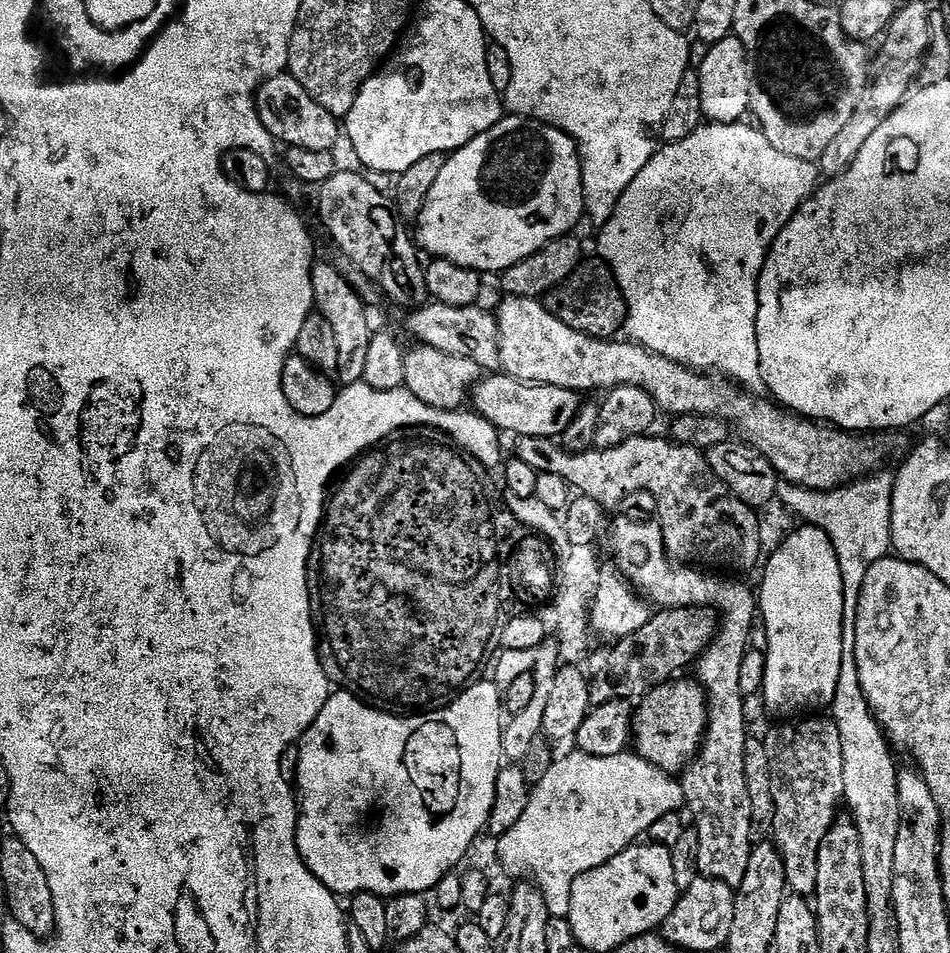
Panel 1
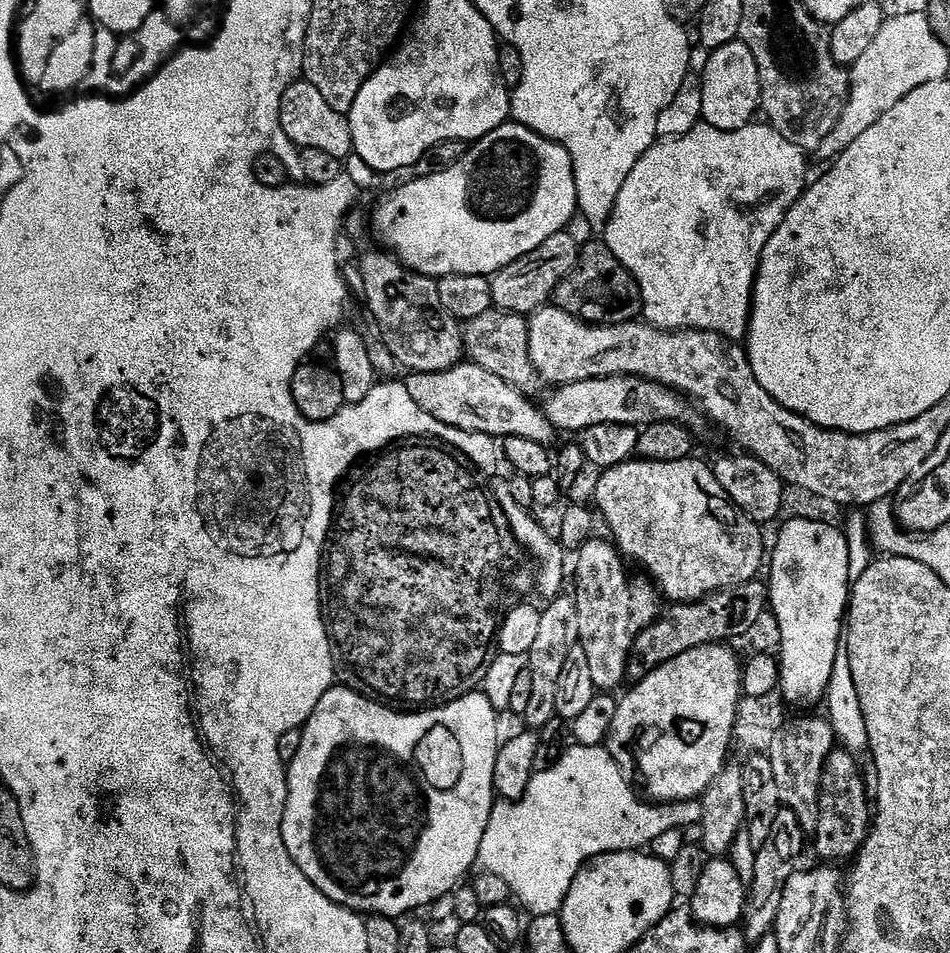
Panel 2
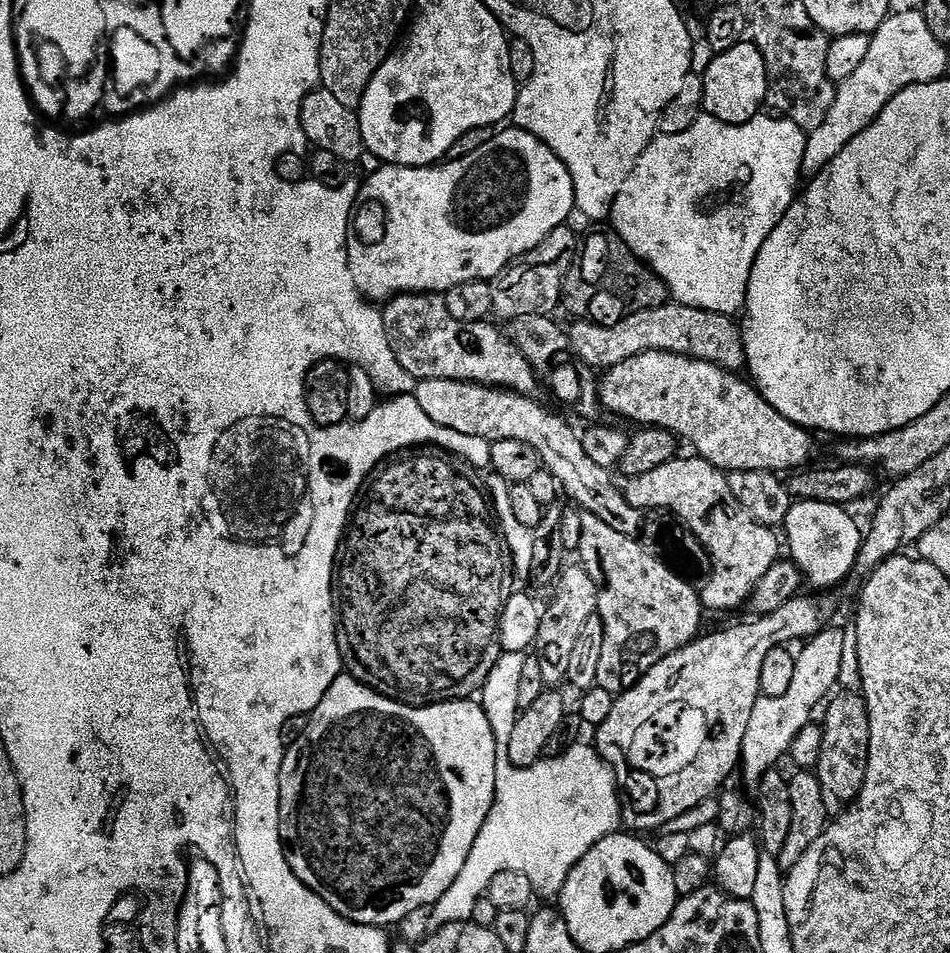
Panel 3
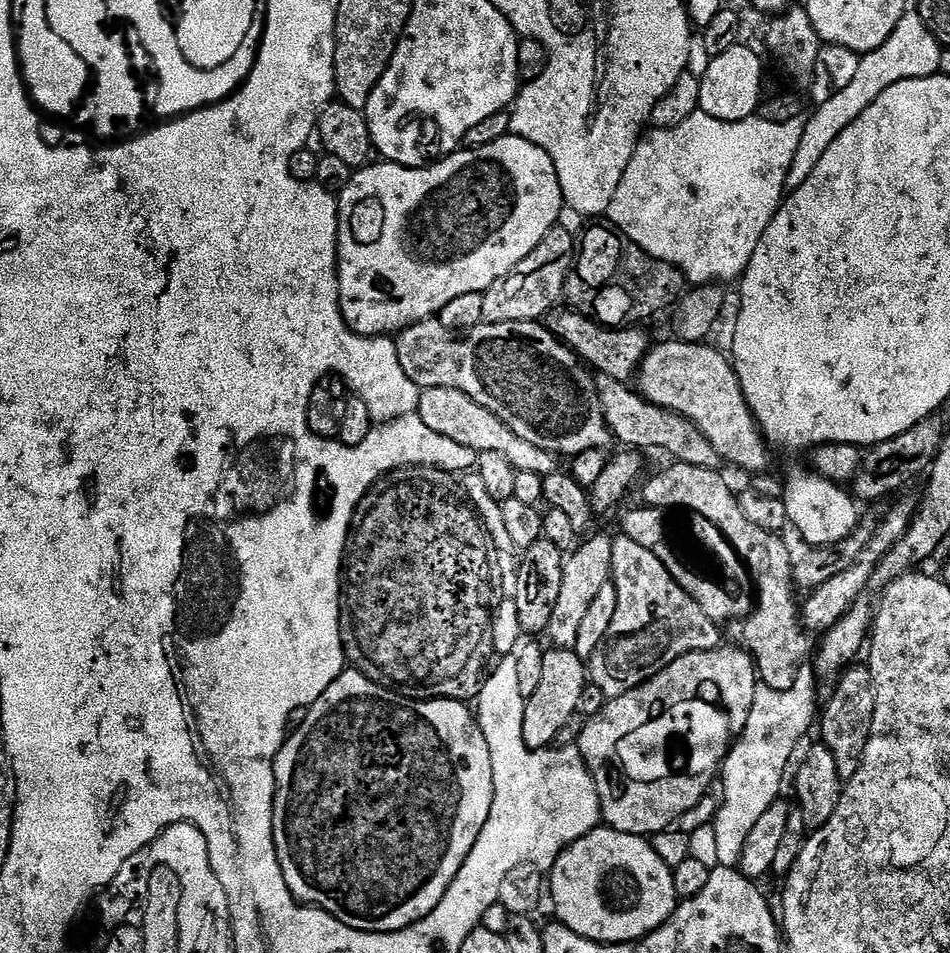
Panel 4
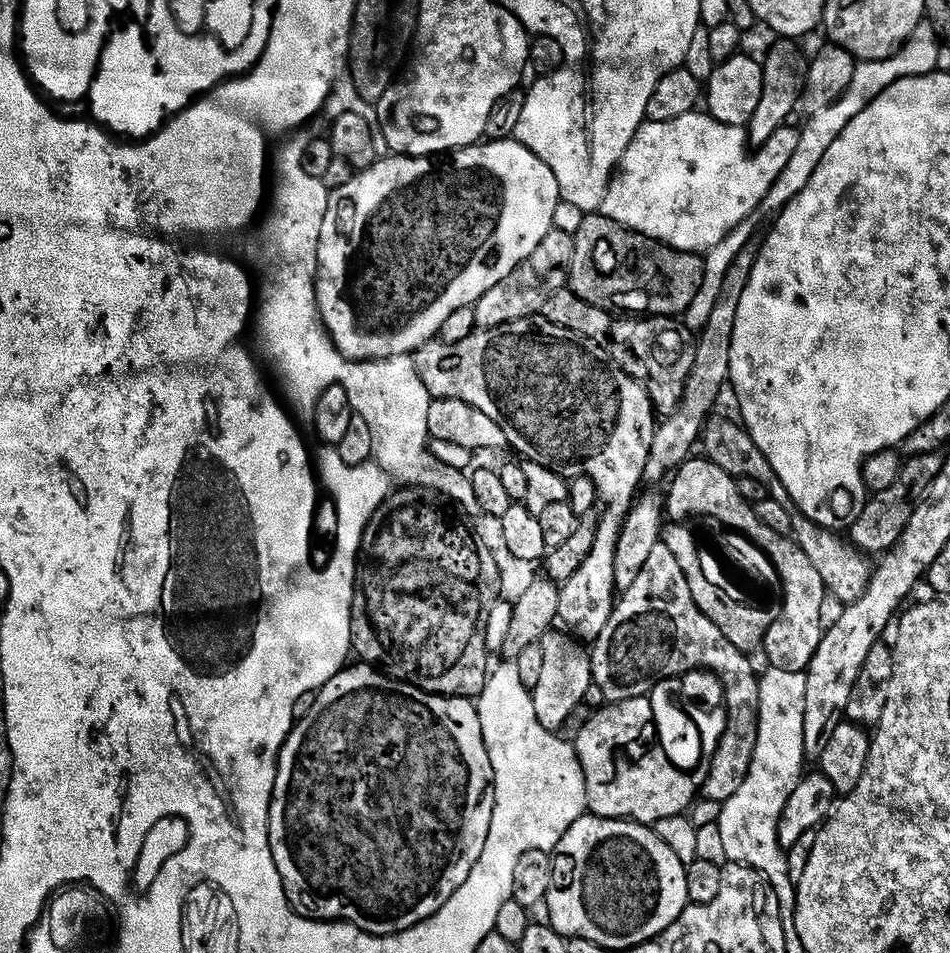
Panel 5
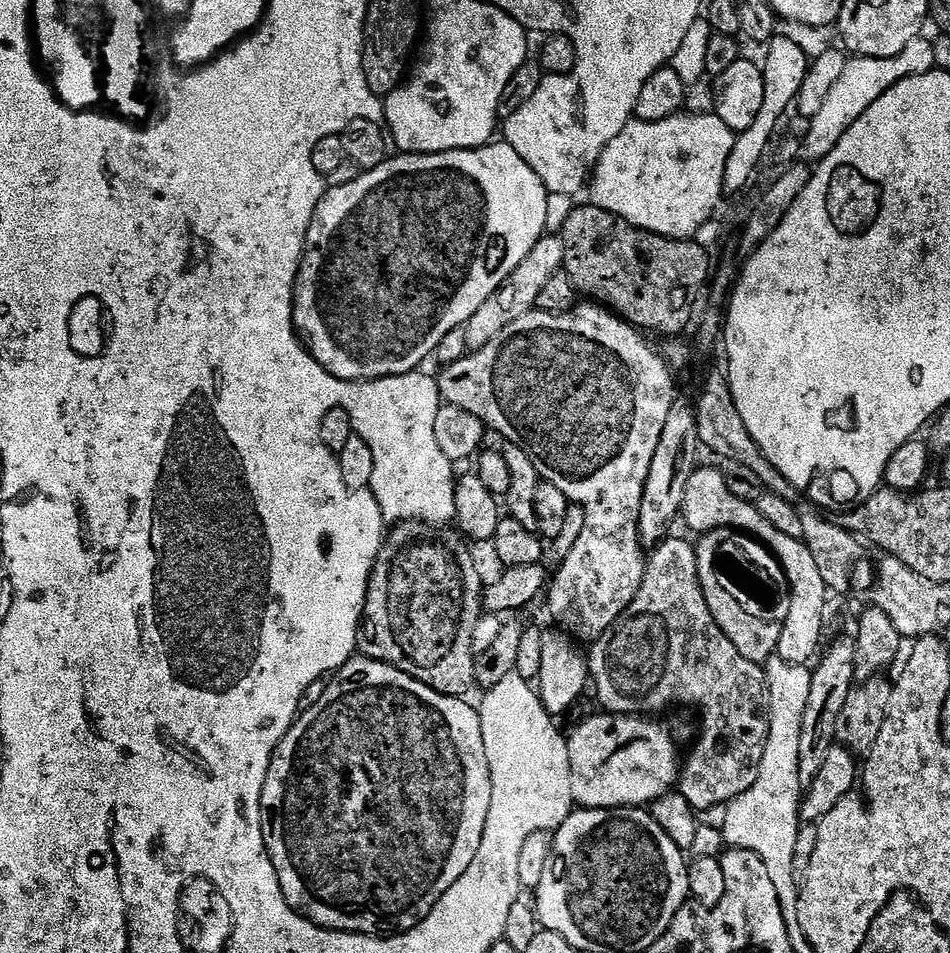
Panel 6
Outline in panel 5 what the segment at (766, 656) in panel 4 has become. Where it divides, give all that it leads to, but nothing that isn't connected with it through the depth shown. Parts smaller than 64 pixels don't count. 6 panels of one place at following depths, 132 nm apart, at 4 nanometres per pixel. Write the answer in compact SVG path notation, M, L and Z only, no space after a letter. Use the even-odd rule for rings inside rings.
M707 458L696 459L685 460L671 477L672 485L669 486L668 492L666 491L667 519L672 522L688 522L691 521L691 516L709 516L710 519L717 520L718 523L725 524L726 527L733 528L734 531L741 532L744 536L749 536L758 547L764 548L769 562L776 567L776 572L780 575L780 584L784 587L784 608L782 604L778 618L773 620L772 625L768 627L768 633L764 636L762 652L768 655L767 663L771 667L787 672L804 672L818 650L822 635L820 607L824 604L824 598L826 599L826 591L821 575L792 538L774 534L774 530L770 530L770 526L762 526L762 522L758 522L755 507L749 504L746 498L742 498L742 494L738 494L737 477L726 474L726 470L714 466Z

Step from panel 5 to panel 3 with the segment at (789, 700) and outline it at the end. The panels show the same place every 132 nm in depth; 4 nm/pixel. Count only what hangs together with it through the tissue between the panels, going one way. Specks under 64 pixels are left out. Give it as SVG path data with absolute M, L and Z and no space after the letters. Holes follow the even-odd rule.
M836 627L825 628L801 647L805 648L796 656L794 682L790 682L790 690L786 690L782 698L761 696L758 702L754 702L754 714L750 714L750 726L746 726L746 738L742 738L740 751L739 767L742 772L744 768L746 783L759 785L761 778L773 771L783 756L785 759L791 753L794 738L806 725L813 723L812 711L816 707L819 709L825 697L833 691L831 688L835 686L840 667L844 664L844 632Z

